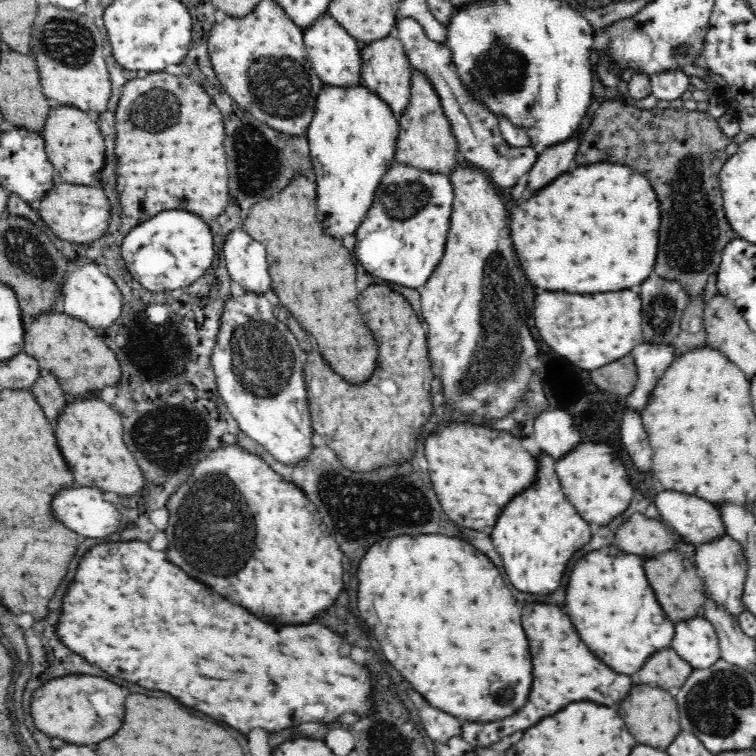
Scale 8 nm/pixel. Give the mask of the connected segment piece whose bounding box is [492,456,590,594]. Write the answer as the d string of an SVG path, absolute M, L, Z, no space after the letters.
M540 456L542 472L538 484L510 502L492 532L494 550L504 562L504 572L510 584L526 594L550 594L548 590L558 590L574 550L590 542L590 526L576 514L562 494L562 486L554 472L555 464L550 456Z

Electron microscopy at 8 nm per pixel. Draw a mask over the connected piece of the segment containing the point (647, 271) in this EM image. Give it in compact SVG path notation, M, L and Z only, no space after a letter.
M596 162L562 174L558 180L540 190L520 208L514 208L510 228L520 264L522 268L526 268L528 278L536 286L542 286L550 292L568 294L600 294L628 290L648 280L656 266L660 204L648 178L644 178L636 170L620 164Z

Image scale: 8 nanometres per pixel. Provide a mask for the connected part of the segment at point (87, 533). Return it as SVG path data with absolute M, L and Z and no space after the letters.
M94 487L62 490L58 496L54 497L52 508L54 508L58 521L82 538L92 538L92 540L108 538L108 536L116 534L122 526L122 518L118 514L118 510L114 508L114 504L104 498L101 490Z

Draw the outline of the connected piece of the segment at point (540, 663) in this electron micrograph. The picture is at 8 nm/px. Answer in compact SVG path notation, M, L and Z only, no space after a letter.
M526 604L522 612L522 622L526 636L530 640L530 652L534 662L534 688L530 694L528 706L510 720L496 720L484 724L461 724L462 738L476 748L490 748L506 736L528 730L538 724L542 718L564 710L570 702L598 702L602 706L614 706L626 700L632 694L636 683L635 677L627 674L616 674L606 664L602 664L580 640L574 624L566 614L556 606L544 604Z

